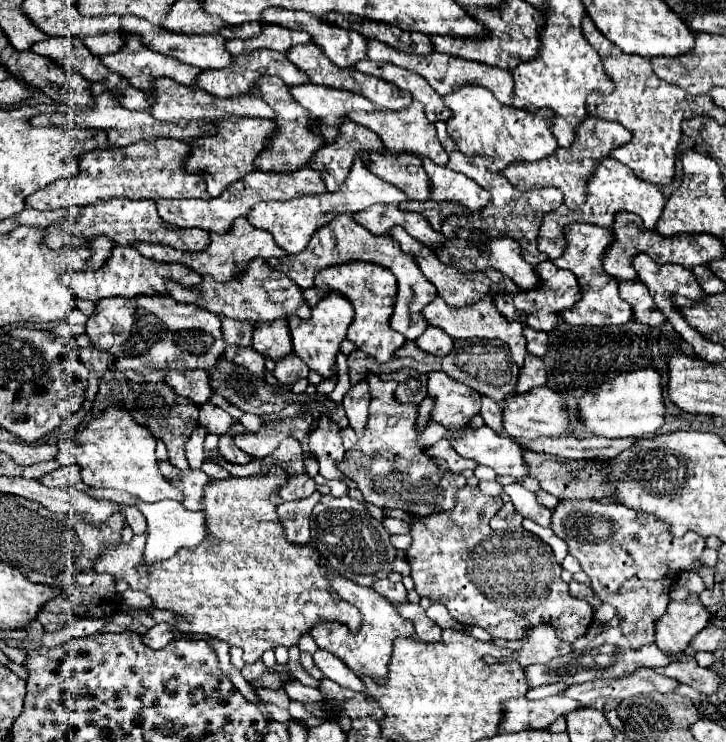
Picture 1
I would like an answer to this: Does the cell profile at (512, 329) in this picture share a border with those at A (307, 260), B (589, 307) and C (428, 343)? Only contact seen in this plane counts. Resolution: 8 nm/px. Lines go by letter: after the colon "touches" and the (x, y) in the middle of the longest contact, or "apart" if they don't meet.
A: touches (424, 307)
B: apart
C: touches (442, 330)

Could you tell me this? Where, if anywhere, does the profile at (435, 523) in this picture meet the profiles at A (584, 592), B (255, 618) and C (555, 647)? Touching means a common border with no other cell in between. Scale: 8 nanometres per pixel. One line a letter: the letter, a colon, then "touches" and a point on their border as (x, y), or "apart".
A: touches (576, 596)
B: apart
C: touches (552, 626)

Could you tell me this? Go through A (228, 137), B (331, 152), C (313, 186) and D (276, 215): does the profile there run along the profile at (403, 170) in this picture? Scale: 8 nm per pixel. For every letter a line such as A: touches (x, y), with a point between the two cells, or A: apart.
A: apart
B: touches (370, 153)
C: apart
D: touches (383, 180)

